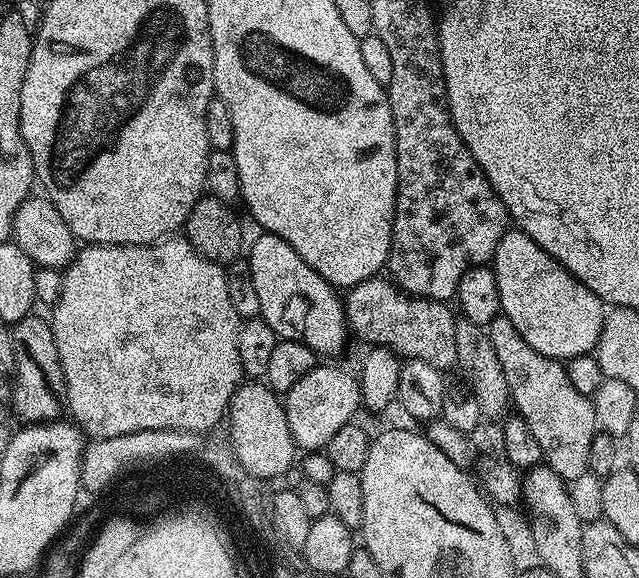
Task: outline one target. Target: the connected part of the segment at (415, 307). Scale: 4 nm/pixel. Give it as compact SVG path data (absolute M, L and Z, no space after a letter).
M375 277L373 279L369 279L368 281L360 281L355 287L349 288L345 292L344 295L344 306L346 308L346 326L349 328L351 332L354 331L356 334L359 335L360 338L366 342L366 345L373 345L375 347L387 347L390 351L393 351L395 355L401 357L403 360L407 359L419 359L420 361L428 361L428 365L432 365L436 368L437 371L441 371L443 373L449 372L449 367L453 368L456 364L457 357L456 357L456 342L455 342L455 320L456 315L453 310L452 312L449 311L447 304L443 302L441 299L420 299L413 295L408 295L406 292L401 291L399 289L398 284L391 281L389 278L386 277Z

